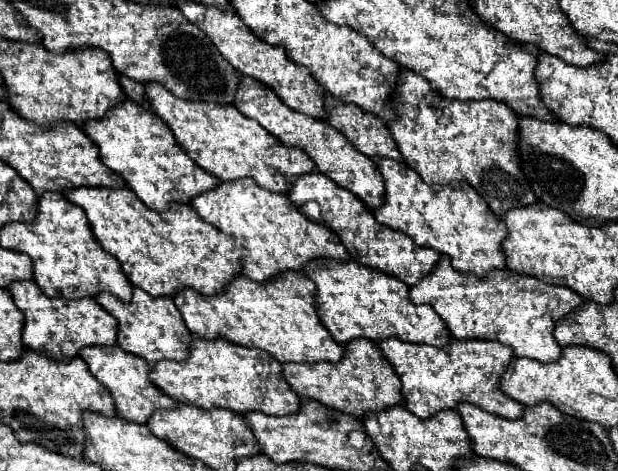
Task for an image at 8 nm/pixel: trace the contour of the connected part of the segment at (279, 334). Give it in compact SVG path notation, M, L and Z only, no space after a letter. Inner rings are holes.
M289 271L267 283L257 283L239 275L215 297L201 297L193 289L183 289L173 301L187 329L197 337L221 337L235 345L257 347L273 355L279 363L339 363L345 355L345 347L331 341L331 335L317 315L315 295L317 287L311 279Z

